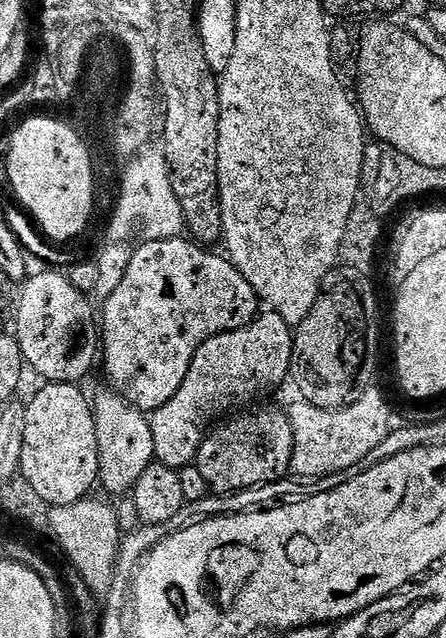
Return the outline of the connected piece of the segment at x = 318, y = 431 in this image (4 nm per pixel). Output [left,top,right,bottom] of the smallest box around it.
[289,383,393,477]

